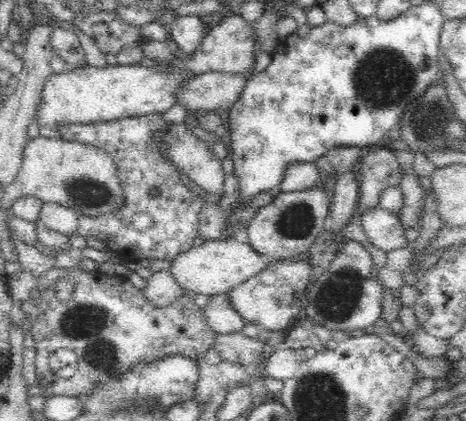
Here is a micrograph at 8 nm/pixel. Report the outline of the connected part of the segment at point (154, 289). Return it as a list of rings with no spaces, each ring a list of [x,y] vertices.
[[[162,269],[153,274],[147,281],[147,286],[142,290],[142,293],[155,307],[170,304],[176,298],[189,294],[186,289],[182,289],[177,284],[176,278],[168,269]]]

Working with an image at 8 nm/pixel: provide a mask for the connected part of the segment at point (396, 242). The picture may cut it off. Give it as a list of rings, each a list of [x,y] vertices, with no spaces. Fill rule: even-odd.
[[[379,206],[366,208],[361,214],[361,225],[369,241],[386,253],[406,246],[406,229],[390,211]]]

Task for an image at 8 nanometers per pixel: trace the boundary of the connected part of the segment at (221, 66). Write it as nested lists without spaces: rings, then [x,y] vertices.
[[[226,11],[223,15],[216,14],[209,18],[207,25],[208,30],[202,45],[192,54],[192,58],[184,57],[183,60],[174,62],[174,66],[178,66],[178,70],[182,69],[182,71],[192,70],[195,75],[218,72],[242,75],[246,78],[254,72],[258,48],[251,24],[246,22],[238,12]]]

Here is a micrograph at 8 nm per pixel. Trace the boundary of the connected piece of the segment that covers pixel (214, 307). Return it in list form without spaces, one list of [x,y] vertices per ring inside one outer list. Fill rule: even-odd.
[[[227,293],[212,296],[201,311],[206,324],[217,335],[246,331],[247,325],[244,319],[232,308]]]

